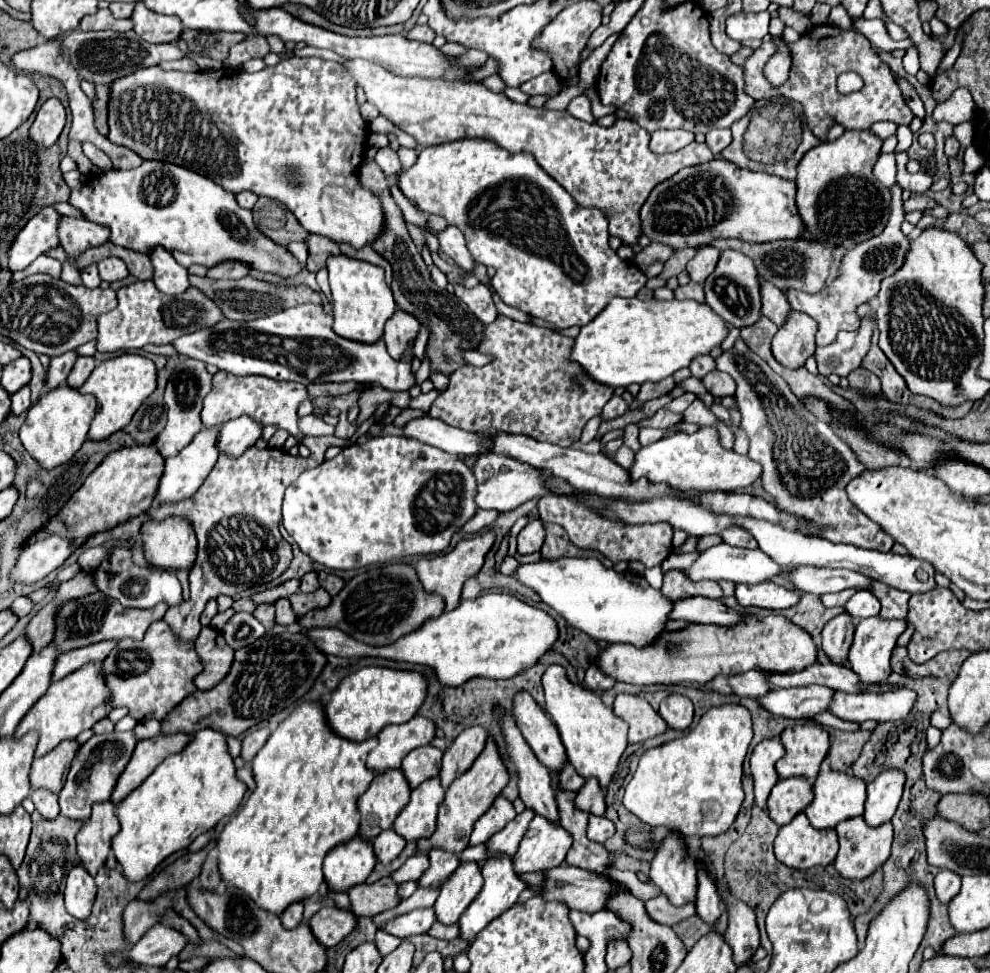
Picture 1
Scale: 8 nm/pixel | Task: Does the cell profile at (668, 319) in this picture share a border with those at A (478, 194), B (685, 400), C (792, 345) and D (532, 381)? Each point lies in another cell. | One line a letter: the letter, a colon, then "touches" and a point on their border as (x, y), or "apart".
A: touches (607, 306)
B: apart
C: apart
D: touches (584, 370)

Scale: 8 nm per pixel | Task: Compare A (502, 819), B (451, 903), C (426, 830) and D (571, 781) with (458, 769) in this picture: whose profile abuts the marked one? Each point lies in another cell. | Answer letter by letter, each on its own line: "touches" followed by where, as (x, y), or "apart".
A: apart
B: apart
C: touches (441, 784)
D: apart

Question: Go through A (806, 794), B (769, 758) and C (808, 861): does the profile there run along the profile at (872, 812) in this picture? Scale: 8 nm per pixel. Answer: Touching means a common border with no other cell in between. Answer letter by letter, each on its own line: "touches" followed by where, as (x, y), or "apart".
A: apart
B: apart
C: apart

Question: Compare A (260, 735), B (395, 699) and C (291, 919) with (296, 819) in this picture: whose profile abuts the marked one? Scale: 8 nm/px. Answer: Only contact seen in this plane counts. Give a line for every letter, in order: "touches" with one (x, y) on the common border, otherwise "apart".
A: touches (262, 747)
B: touches (337, 734)
C: touches (288, 906)

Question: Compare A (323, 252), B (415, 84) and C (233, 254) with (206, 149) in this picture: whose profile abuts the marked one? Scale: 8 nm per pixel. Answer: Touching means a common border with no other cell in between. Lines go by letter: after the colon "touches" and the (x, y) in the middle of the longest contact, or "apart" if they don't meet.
A: touches (325, 236)
B: touches (350, 74)
C: touches (194, 172)

